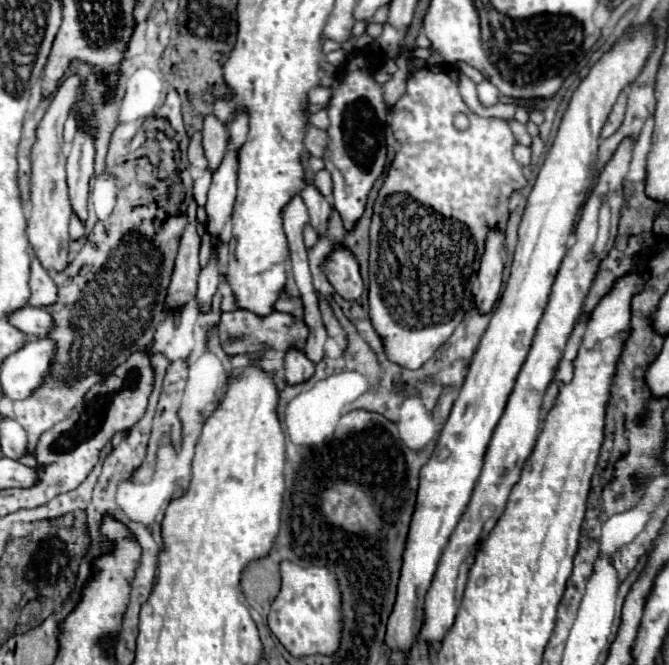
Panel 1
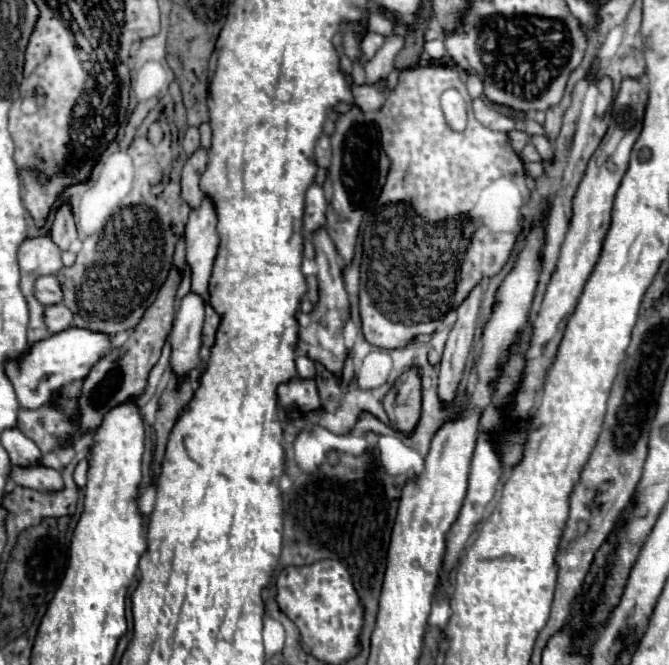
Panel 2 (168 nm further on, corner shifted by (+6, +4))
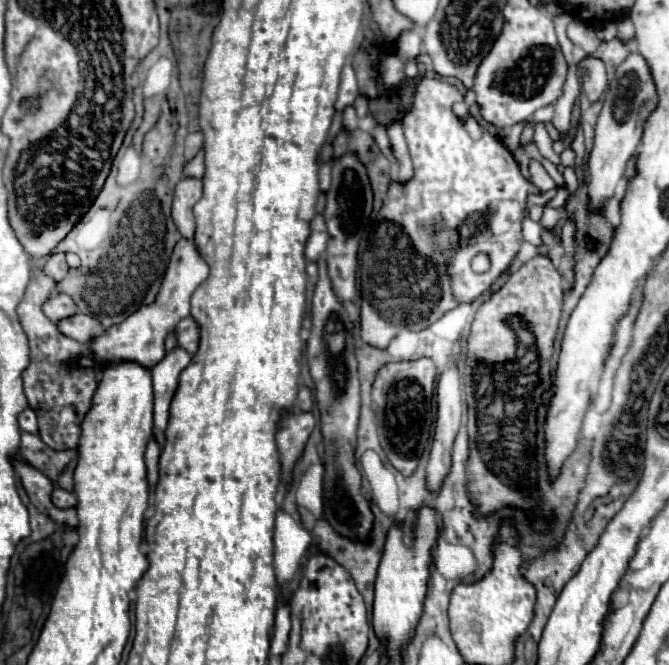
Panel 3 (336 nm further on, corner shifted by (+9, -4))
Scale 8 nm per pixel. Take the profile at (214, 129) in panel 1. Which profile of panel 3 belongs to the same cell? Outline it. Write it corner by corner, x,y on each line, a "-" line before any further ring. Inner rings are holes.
183,176
175,186
175,200
173,200
173,220
179,232
185,238
193,238
195,232
195,216
193,206
201,198
203,182
199,178

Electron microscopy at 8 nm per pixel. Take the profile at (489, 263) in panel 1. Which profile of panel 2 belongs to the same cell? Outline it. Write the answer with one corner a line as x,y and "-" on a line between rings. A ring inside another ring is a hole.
476,286
468,294
468,298
456,308
458,320
448,336
448,342
440,360
440,374
438,374
438,398
444,406
454,402
458,384
464,376
464,368
466,368
468,354
474,340
480,300
482,300
482,286

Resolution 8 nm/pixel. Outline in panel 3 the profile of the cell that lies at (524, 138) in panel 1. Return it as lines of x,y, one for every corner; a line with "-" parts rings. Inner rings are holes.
531,160
529,170
531,170
531,176
533,176
533,184
535,184
539,190
545,192
545,190
551,190
551,188
557,186
555,180
545,172
545,168
543,168
537,160

